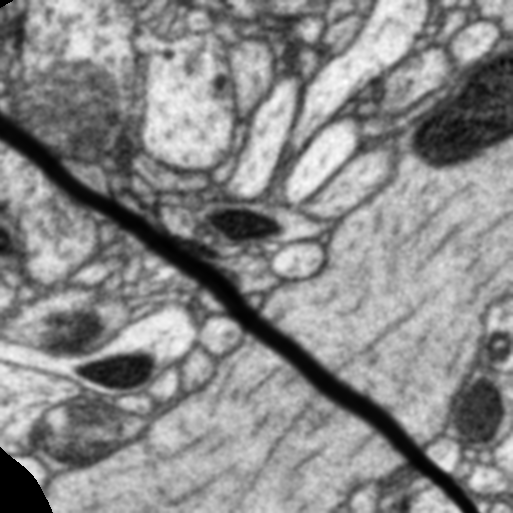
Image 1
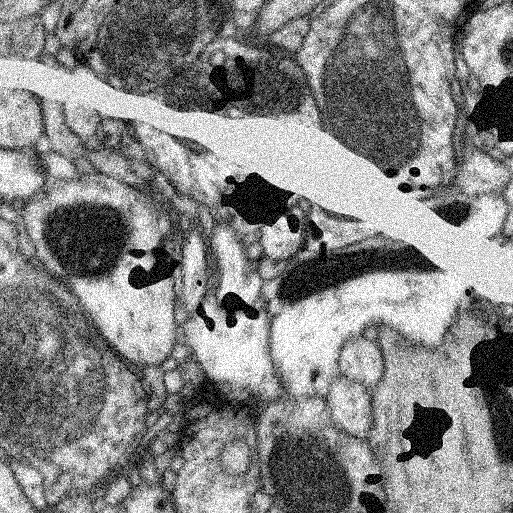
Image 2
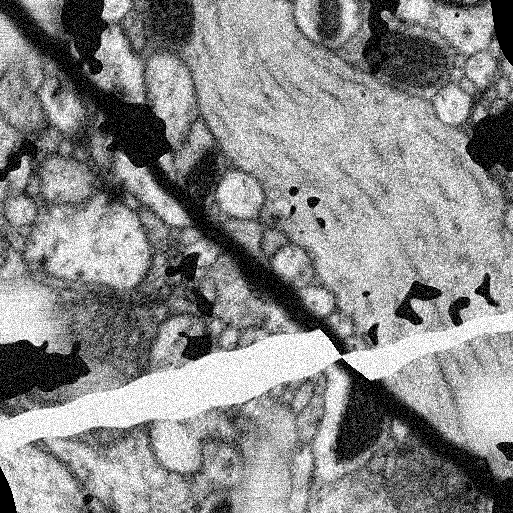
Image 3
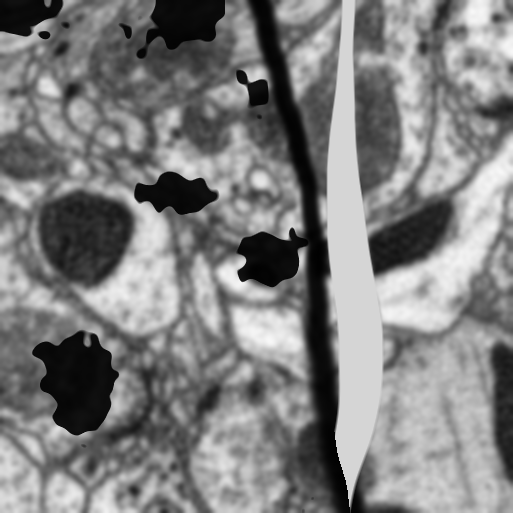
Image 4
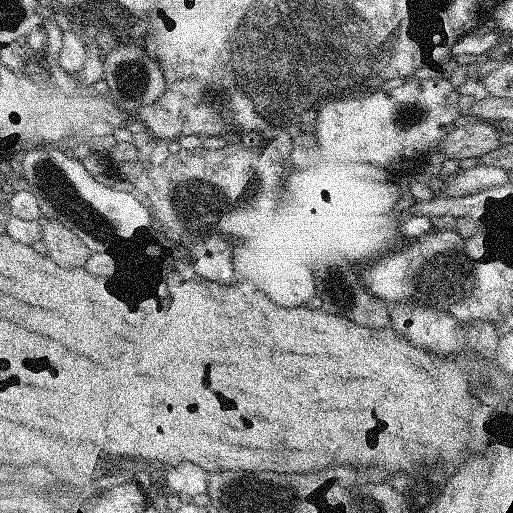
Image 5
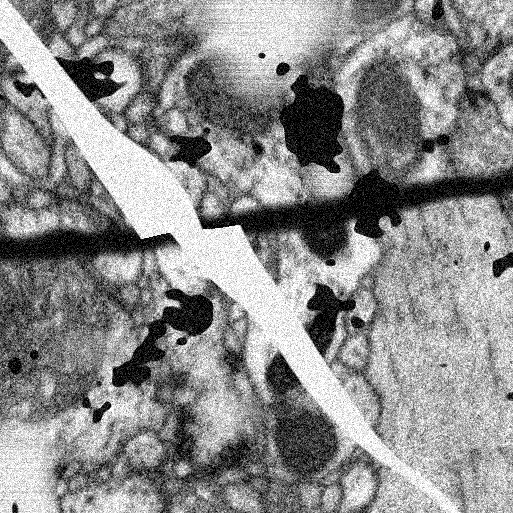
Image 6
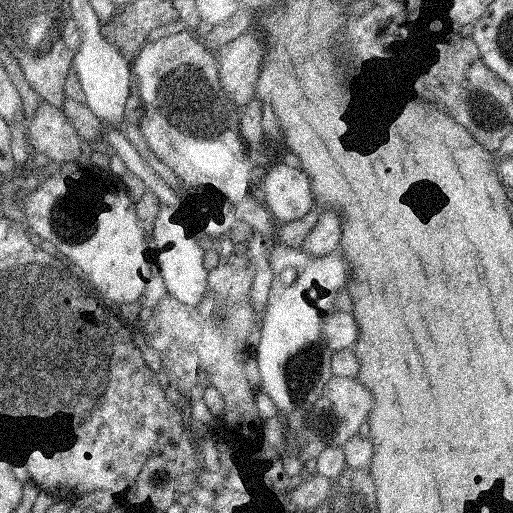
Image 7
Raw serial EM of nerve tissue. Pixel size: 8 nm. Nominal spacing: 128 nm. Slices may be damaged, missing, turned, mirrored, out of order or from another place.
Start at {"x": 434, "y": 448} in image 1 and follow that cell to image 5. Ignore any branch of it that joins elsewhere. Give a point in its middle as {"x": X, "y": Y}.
{"x": 188, "y": 480}

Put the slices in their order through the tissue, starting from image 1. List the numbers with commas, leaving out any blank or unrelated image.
1, 3, 5, 7, 6, 2, 4

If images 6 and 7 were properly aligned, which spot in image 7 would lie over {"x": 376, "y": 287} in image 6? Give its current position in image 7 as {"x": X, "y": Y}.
{"x": 373, "y": 314}

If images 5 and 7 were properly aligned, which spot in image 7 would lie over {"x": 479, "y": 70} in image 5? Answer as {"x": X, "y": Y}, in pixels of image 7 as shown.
{"x": 1, "y": 186}

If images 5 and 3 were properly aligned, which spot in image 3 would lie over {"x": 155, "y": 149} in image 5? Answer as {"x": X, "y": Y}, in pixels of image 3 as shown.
{"x": 260, "y": 407}

